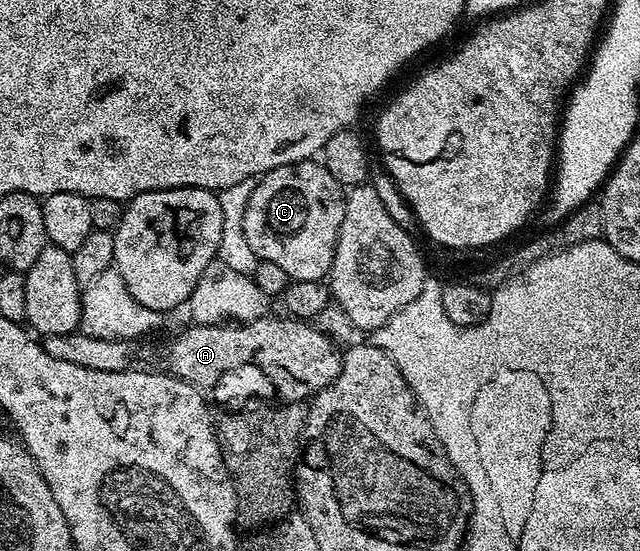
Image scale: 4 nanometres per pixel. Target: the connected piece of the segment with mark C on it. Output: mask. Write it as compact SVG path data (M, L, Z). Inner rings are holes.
M316 159L279 166L254 183L247 210L243 214L243 234L247 234L247 242L258 260L276 262L290 280L325 280L335 258L346 195L346 189L335 178L331 178L325 165Z

